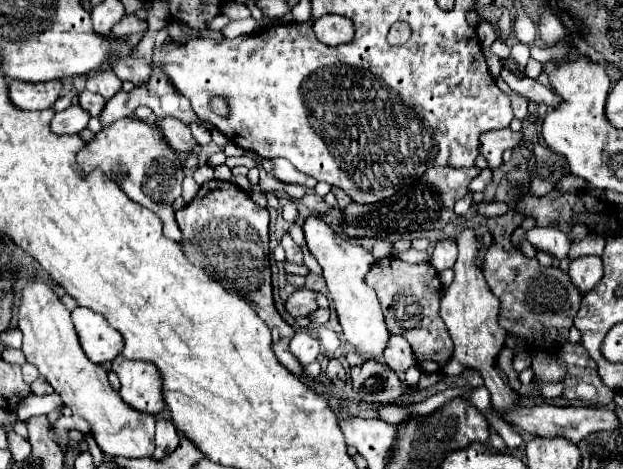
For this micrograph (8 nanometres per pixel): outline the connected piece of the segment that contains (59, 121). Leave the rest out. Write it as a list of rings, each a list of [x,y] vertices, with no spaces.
[[[71,105],[65,111],[59,111],[55,115],[55,119],[51,121],[51,129],[55,129],[57,133],[79,133],[87,127],[91,115],[81,109],[79,105]]]

